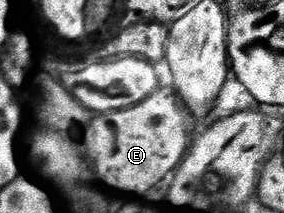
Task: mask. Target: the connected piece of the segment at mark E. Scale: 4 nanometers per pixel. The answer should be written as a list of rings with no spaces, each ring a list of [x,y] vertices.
[[[162,89],[147,97],[147,101],[136,103],[130,107],[118,106],[117,111],[110,115],[98,114],[90,118],[88,127],[84,128],[83,150],[91,164],[92,170],[105,178],[109,187],[129,195],[125,197],[145,197],[148,191],[153,191],[161,182],[172,176],[177,167],[185,160],[185,154],[191,146],[191,134],[185,128],[184,115],[187,108],[184,102],[172,90]]]

